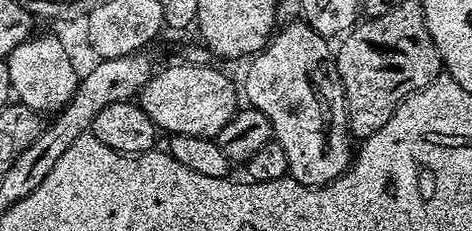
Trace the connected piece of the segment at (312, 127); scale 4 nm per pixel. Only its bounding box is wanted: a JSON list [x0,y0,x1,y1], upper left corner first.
[242,20,354,186]

